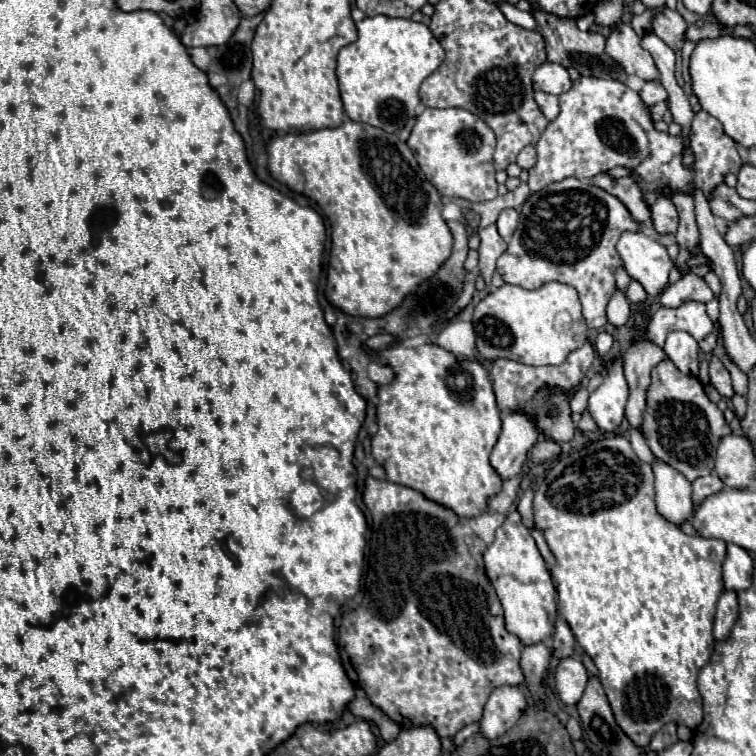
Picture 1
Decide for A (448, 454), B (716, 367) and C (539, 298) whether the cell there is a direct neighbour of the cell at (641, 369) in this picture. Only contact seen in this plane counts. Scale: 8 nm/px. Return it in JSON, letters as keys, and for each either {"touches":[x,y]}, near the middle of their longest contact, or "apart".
{"A":"apart","B":"apart","C":"apart"}

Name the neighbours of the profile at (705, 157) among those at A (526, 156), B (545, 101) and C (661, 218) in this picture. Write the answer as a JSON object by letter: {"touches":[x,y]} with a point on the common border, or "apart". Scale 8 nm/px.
{"A":{"touches":[536,158]},"B":{"touches":[559,109]},"C":{"touches":[658,195]}}

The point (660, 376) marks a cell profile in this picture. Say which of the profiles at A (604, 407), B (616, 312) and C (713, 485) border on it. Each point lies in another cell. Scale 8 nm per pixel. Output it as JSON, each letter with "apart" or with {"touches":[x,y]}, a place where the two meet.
{"A":"apart","B":"apart","C":{"touches":[702,476]}}

